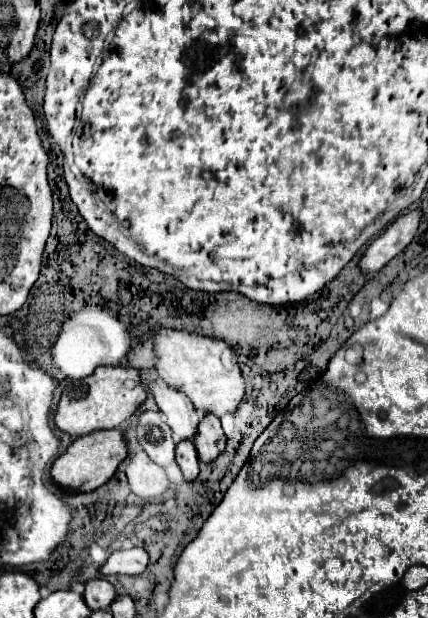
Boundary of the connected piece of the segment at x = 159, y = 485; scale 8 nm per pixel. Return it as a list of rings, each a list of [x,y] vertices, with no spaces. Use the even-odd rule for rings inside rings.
[[[138,450],[134,456],[130,456],[126,476],[132,492],[140,498],[158,498],[170,488],[164,468],[156,466],[148,454],[144,454],[144,450]]]

